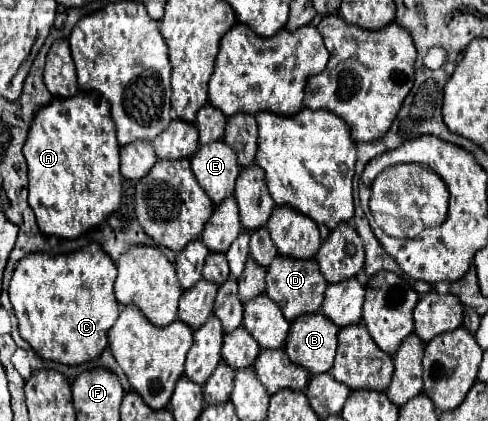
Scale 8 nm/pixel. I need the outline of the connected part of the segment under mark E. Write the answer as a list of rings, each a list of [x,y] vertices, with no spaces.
[[[224,141],[202,145],[190,161],[196,181],[216,205],[234,193],[240,167],[236,153]]]

